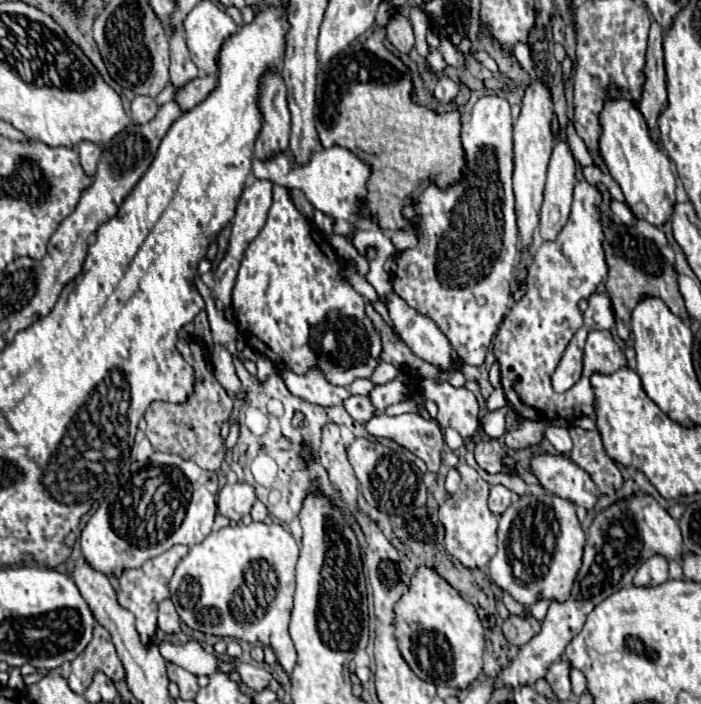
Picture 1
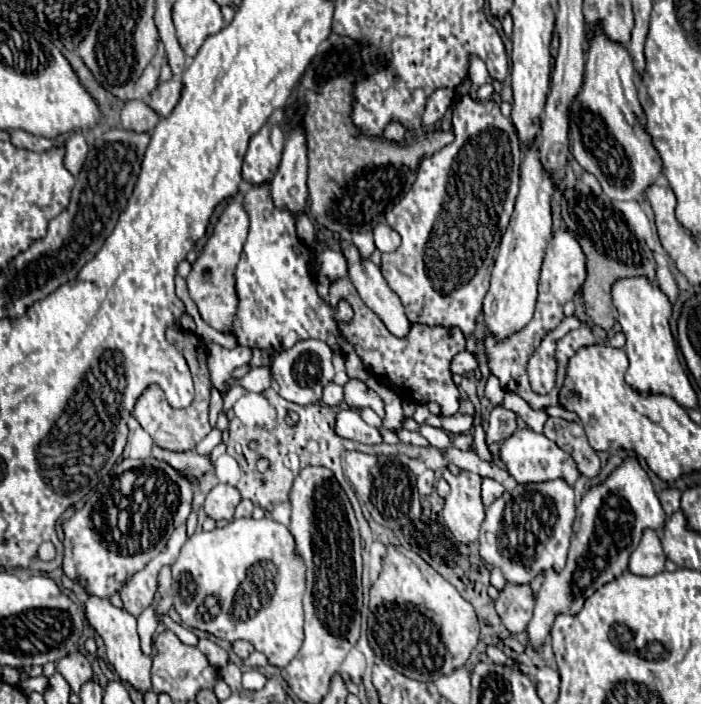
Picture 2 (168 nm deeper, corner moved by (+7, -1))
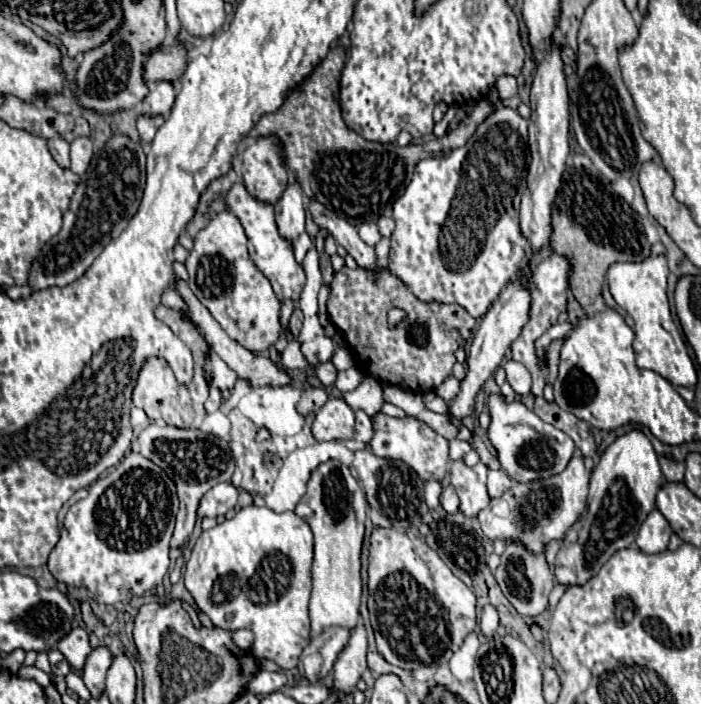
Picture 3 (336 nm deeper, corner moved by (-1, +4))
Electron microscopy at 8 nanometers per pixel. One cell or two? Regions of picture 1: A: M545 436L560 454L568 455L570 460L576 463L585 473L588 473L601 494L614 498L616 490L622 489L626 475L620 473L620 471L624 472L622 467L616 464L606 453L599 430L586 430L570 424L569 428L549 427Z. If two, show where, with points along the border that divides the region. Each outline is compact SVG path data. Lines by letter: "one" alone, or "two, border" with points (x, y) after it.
A: two, border (568, 428), (567, 430), (572, 442), (568, 455)

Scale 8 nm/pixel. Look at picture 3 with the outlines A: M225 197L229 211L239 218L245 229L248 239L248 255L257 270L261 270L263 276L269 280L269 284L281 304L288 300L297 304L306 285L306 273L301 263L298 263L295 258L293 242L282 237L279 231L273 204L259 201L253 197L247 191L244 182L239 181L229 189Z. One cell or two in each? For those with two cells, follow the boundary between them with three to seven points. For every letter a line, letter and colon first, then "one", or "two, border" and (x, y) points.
A: one

